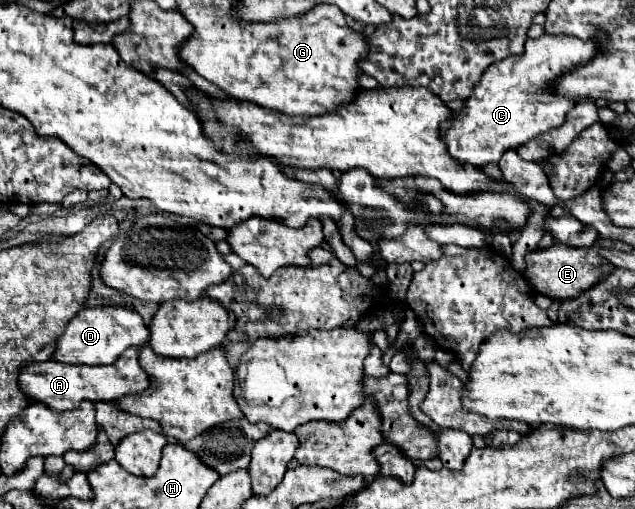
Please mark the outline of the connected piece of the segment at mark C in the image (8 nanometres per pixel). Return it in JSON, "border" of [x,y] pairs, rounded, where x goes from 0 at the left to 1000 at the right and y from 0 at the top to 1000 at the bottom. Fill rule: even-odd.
{"border":[[[858,65],[849,77],[830,77],[820,108],[773,124],[735,194],[732,214],[717,222],[710,242],[698,242],[698,273],[710,308],[748,328],[786,320],[798,293],[814,293],[833,273],[883,250],[906,198],[877,187],[871,163],[890,143],[928,124],[940,100],[937,77],[918,81],[902,69]]]}

